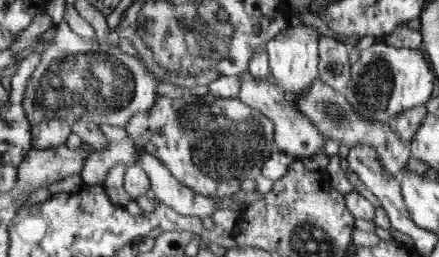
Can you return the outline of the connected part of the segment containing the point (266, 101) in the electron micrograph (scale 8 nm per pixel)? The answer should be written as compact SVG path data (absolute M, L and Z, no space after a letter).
M249 70L244 71L240 77L242 77L242 87L240 87L239 98L249 106L259 109L275 123L275 143L278 145L279 152L300 158L312 157L323 152L326 139L322 132L307 115L295 107L294 100L290 100L282 93L277 83L272 79L266 81L254 79Z

